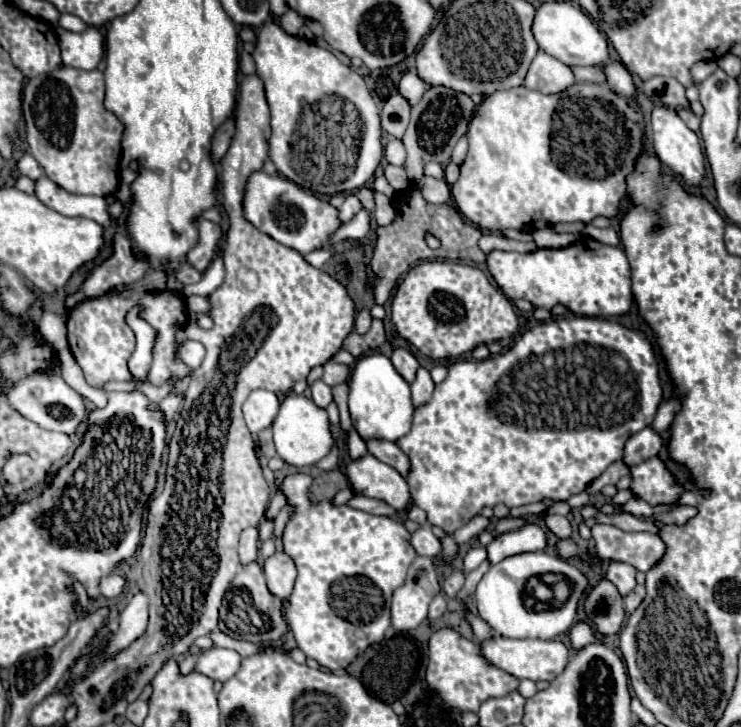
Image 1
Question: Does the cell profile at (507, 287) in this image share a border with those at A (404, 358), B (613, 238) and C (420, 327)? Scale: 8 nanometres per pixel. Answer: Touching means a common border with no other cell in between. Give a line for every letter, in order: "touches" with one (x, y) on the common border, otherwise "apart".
A: apart
B: touches (601, 242)
C: touches (505, 294)

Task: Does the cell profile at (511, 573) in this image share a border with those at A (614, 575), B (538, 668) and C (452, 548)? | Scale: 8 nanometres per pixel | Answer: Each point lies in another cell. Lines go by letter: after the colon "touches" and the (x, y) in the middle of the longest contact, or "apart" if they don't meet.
A: apart
B: touches (525, 638)
C: apart

